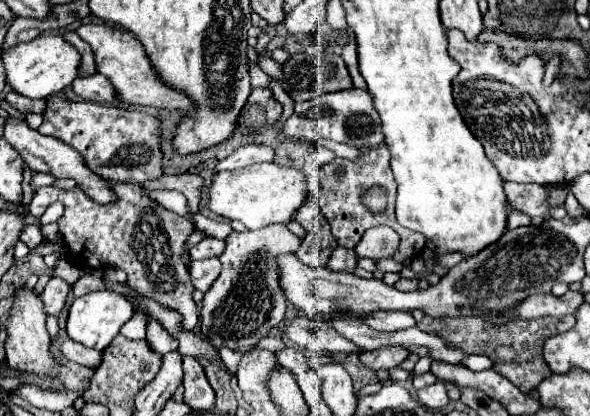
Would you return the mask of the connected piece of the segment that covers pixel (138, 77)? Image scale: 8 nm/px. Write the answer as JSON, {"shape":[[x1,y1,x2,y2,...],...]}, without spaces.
{"shape":[[82,23,78,25,76,33,92,47,96,69,112,83,116,95,122,103,128,105,150,105,150,107,164,107,164,109,192,109,192,101,188,101,182,93,168,89,156,81,156,73,152,73,152,65,148,65,148,57,144,57,144,49,136,45,136,39,126,33,112,29,104,23]]}

